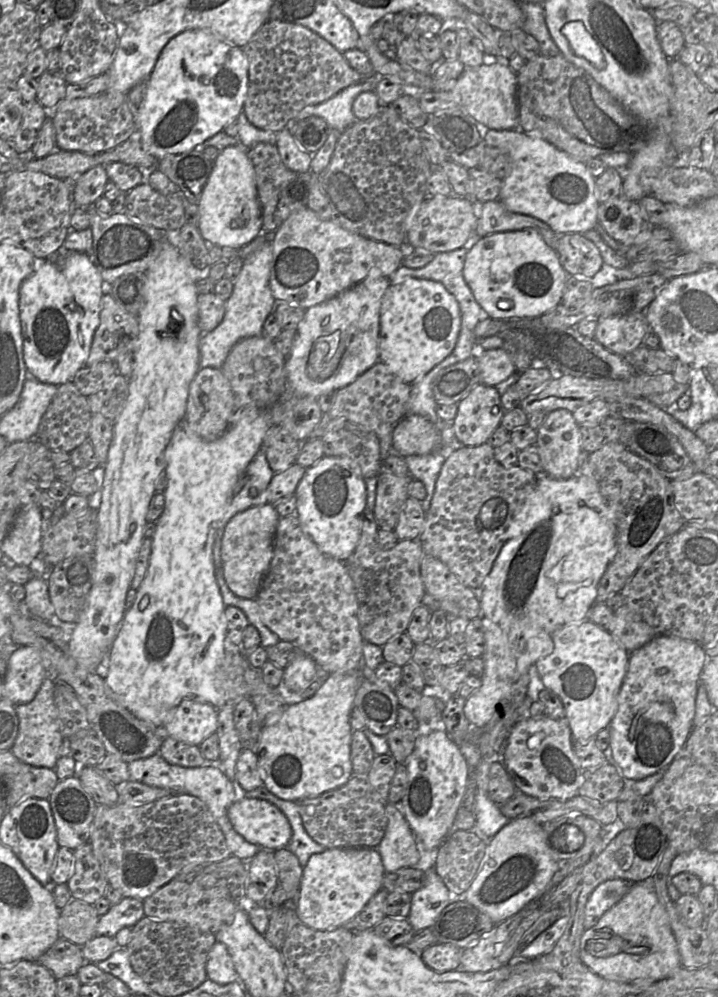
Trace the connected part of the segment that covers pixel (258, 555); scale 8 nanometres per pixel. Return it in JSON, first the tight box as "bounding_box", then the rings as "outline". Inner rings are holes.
{"bounding_box":[221,503,279,599],"outline":[[[266,503],[233,516],[222,538],[221,559],[228,587],[240,598],[255,599],[273,557],[274,537],[279,521],[275,506]]]}

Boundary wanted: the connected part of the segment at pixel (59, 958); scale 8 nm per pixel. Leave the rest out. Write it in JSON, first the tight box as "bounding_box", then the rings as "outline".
{"bounding_box":[37,937,88,980],"outline":[[[60,937],[37,962],[47,968],[57,980],[76,975],[78,970],[88,963],[81,947]]]}

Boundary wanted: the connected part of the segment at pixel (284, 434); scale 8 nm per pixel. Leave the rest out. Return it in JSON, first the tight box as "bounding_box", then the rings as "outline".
{"bounding_box":[262,426,302,474],"outline":[[[272,426],[265,436],[262,450],[274,474],[287,470],[296,462],[302,443],[282,427]]]}

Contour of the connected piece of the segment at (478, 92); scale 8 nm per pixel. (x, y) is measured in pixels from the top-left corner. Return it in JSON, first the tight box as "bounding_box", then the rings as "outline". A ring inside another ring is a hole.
{"bounding_box":[449,60,520,130],"outline":[[[507,60],[486,62],[483,66],[468,68],[456,79],[449,90],[453,93],[459,107],[464,109],[477,121],[485,124],[489,129],[497,130],[520,130],[517,104],[517,73],[508,65]]]}

